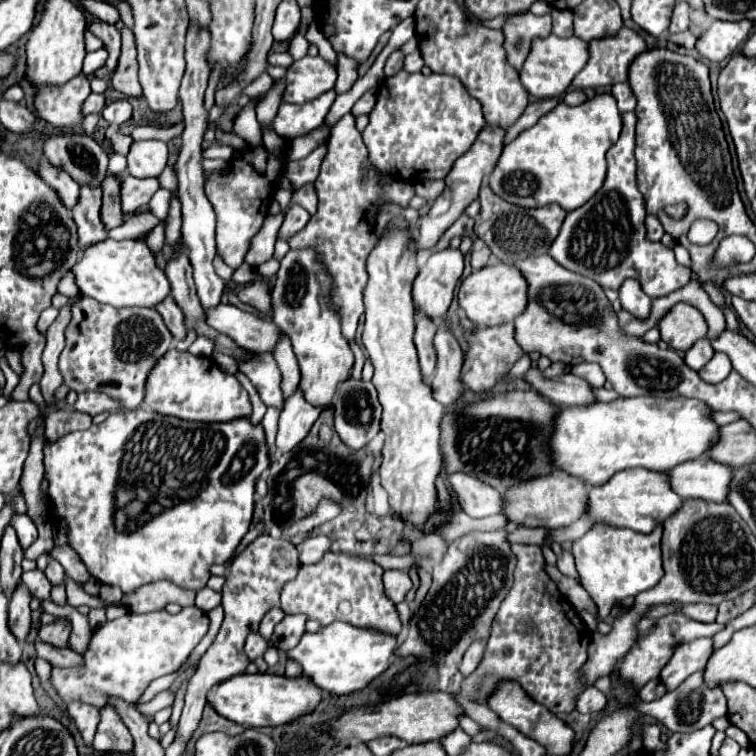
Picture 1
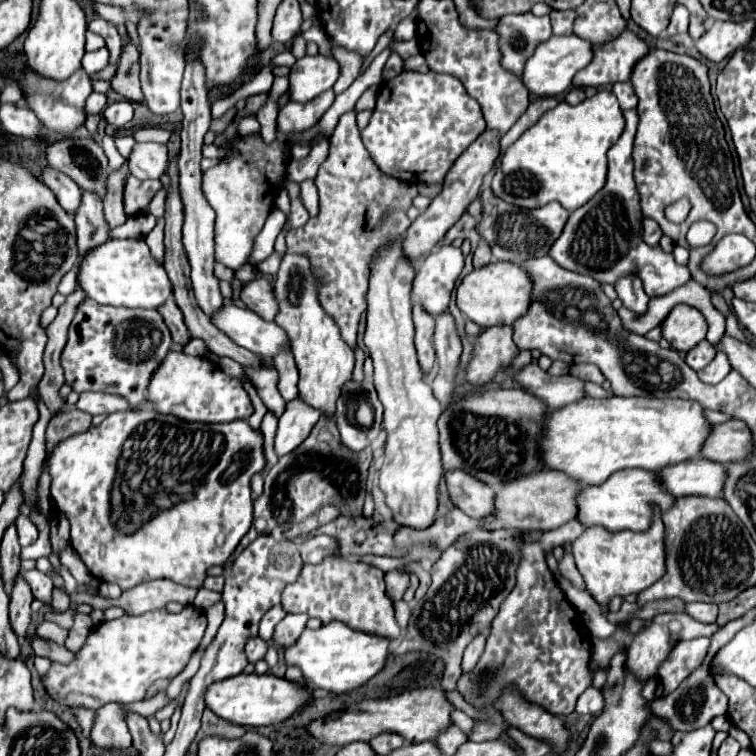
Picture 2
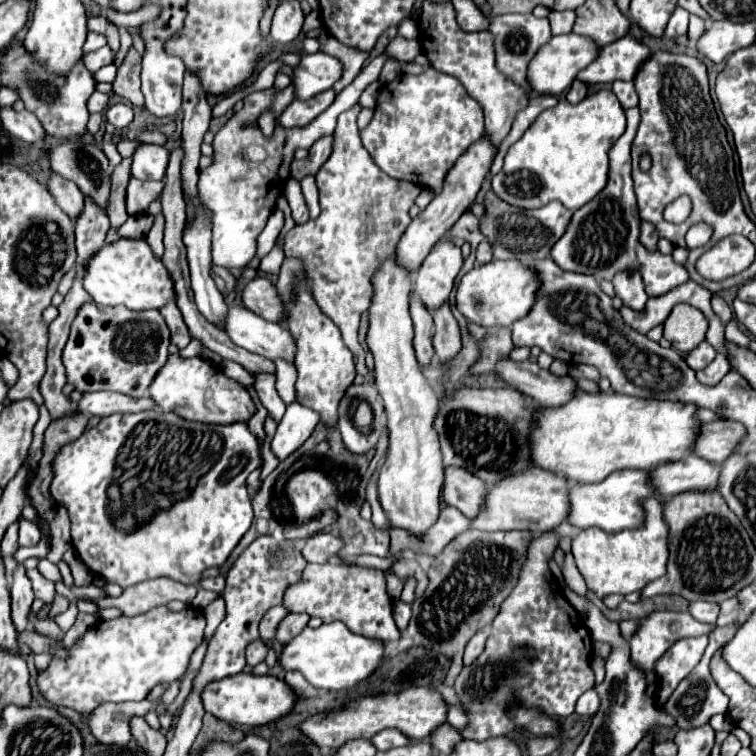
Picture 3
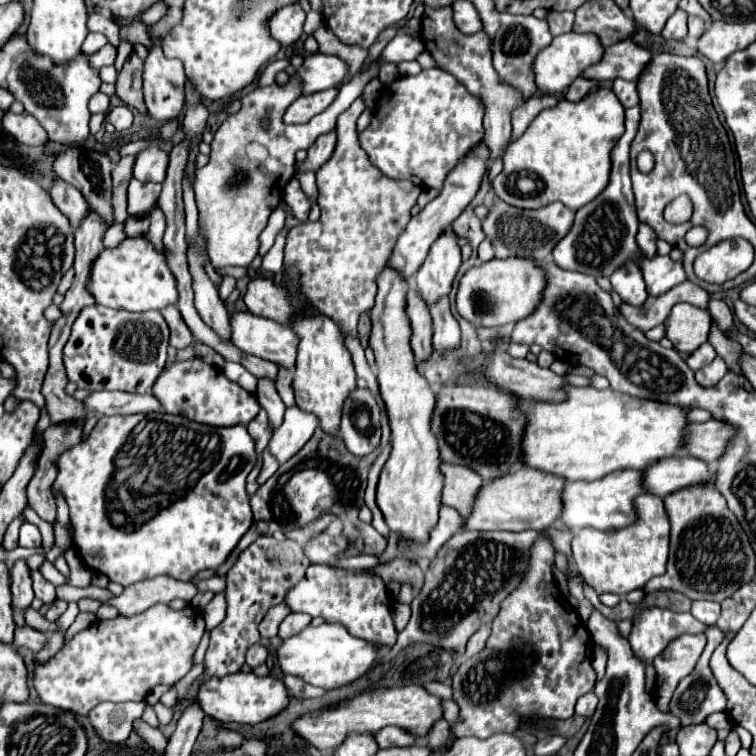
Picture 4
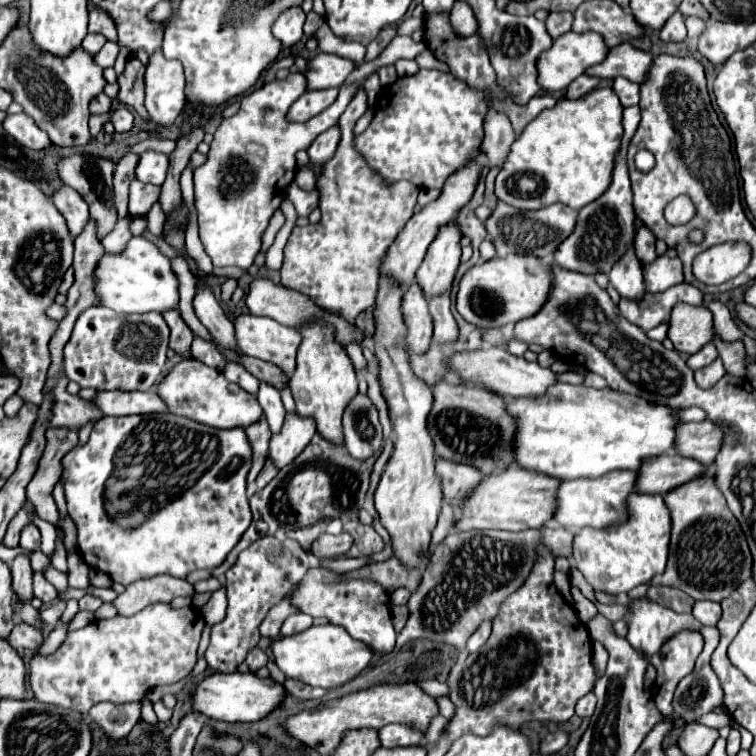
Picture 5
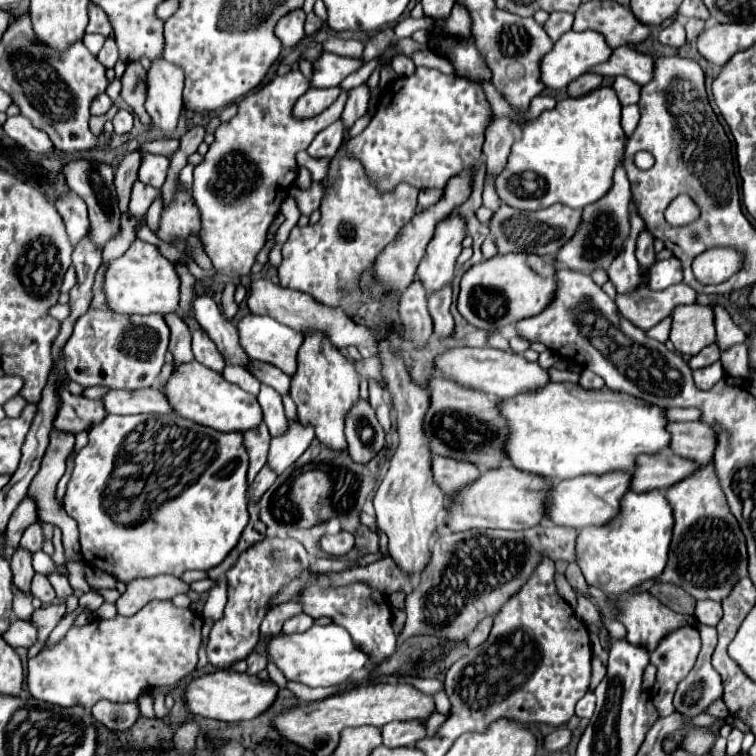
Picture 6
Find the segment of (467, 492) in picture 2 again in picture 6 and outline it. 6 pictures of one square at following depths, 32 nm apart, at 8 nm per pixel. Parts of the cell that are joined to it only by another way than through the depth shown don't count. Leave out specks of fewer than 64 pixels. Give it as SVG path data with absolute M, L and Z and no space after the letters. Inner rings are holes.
M432 454L432 474L434 482L448 496L448 492L456 492L456 488L462 488L464 484L476 480L476 476L480 476L480 470L476 468L476 464Z

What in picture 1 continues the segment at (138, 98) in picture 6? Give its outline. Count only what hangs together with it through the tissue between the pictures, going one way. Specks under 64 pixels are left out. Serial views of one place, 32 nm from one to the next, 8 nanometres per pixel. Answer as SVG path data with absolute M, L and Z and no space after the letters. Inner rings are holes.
M124 28L122 30L122 54L118 60L118 68L112 74L112 86L114 90L138 98L142 96L142 88L138 82L138 60L136 60L136 46L134 46L134 34Z

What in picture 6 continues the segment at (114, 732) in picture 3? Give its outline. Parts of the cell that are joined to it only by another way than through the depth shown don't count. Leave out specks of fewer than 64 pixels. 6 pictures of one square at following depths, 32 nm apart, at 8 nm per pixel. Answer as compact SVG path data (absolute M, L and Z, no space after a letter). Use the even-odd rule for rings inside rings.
M102 700L92 706L92 714L96 716L96 722L106 728L130 728L132 720L138 718L138 704L116 704Z

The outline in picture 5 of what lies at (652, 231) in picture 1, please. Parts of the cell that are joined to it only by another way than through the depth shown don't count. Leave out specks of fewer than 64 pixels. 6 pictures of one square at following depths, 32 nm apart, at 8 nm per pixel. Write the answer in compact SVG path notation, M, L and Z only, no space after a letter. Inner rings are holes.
M644 226L640 228L640 232L634 238L634 248L636 248L636 256L640 260L640 264L648 264L654 260L654 236L652 232Z

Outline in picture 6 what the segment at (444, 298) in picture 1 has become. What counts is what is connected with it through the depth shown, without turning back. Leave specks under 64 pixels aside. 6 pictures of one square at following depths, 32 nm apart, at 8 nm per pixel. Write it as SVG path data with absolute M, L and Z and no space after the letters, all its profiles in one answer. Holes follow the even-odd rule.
M456 210L448 218L436 224L436 232L426 246L426 254L420 260L418 276L426 292L436 292L444 284L452 282L456 258L462 252L462 240L466 238L466 220Z

